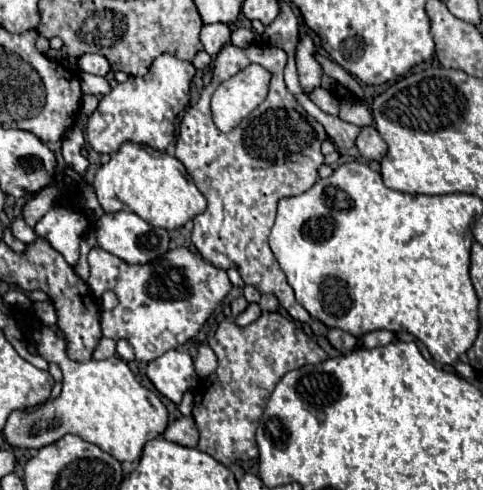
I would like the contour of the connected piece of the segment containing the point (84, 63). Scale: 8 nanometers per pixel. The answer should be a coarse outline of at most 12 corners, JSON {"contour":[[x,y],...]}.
{"contour":[[88,53],[78,59],[78,69],[104,77],[110,65],[102,55]]}

